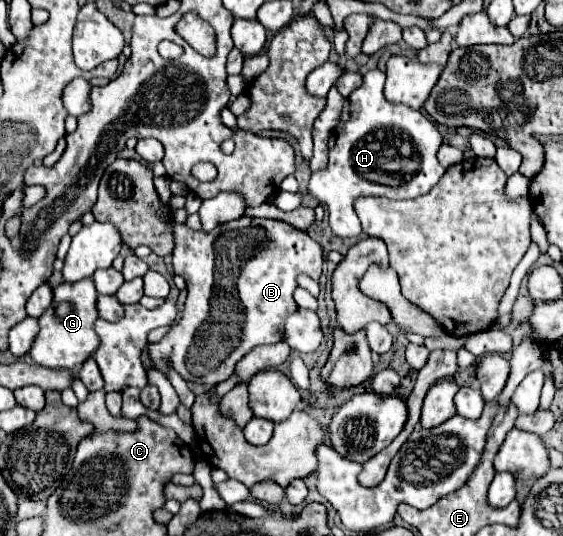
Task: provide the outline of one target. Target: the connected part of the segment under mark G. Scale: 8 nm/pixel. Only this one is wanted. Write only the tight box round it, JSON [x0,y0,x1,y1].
[28,279,98,369]

